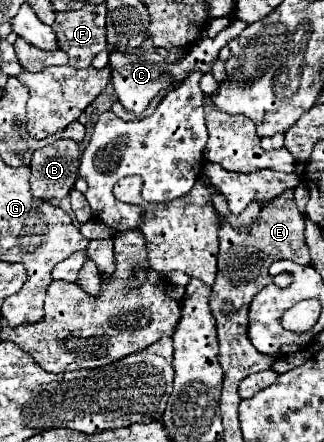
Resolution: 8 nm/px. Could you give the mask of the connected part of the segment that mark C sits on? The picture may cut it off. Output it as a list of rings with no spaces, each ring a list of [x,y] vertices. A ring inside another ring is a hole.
[[[231,18],[231,22],[229,22],[227,28],[223,28],[215,38],[203,38],[203,40],[199,40],[199,44],[195,48],[191,48],[187,52],[187,56],[183,60],[179,60],[179,62],[167,62],[157,52],[143,52],[143,54],[121,54],[121,52],[113,52],[109,56],[111,82],[113,82],[113,88],[115,88],[115,94],[117,94],[119,102],[127,110],[131,110],[135,114],[141,114],[159,92],[163,92],[167,88],[179,86],[195,70],[197,72],[209,72],[213,60],[219,54],[219,50],[227,44],[227,40],[233,40],[235,36],[239,36],[245,30],[245,26],[247,26],[245,20]]]

